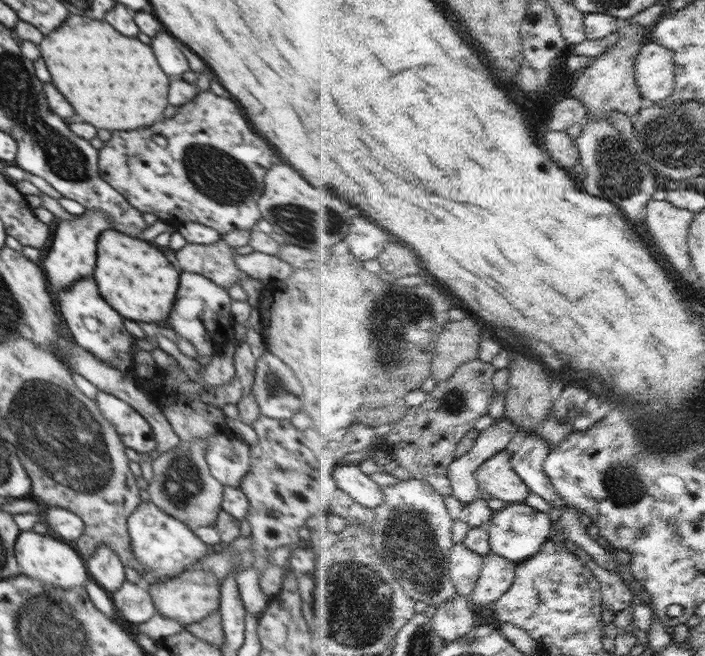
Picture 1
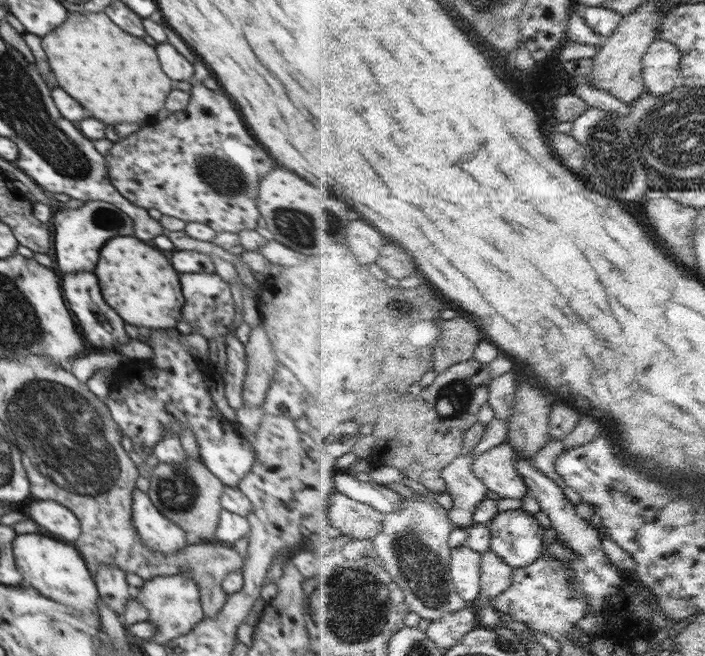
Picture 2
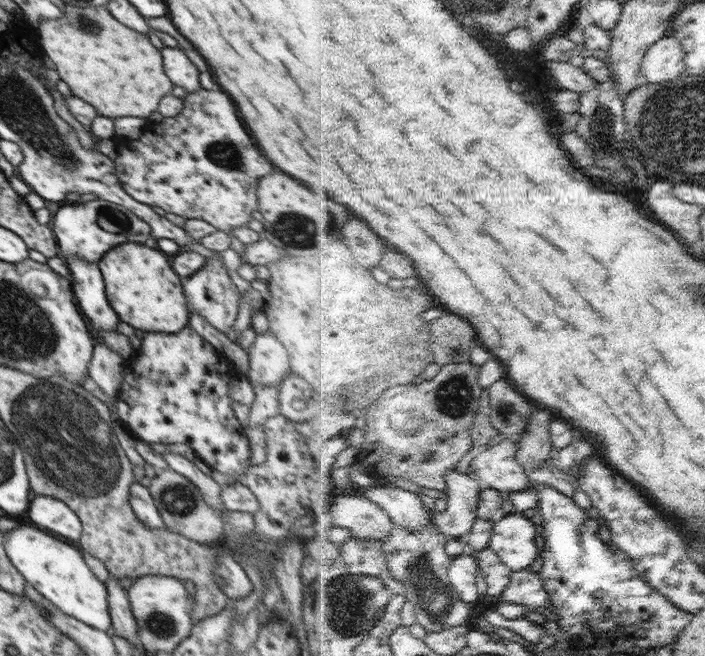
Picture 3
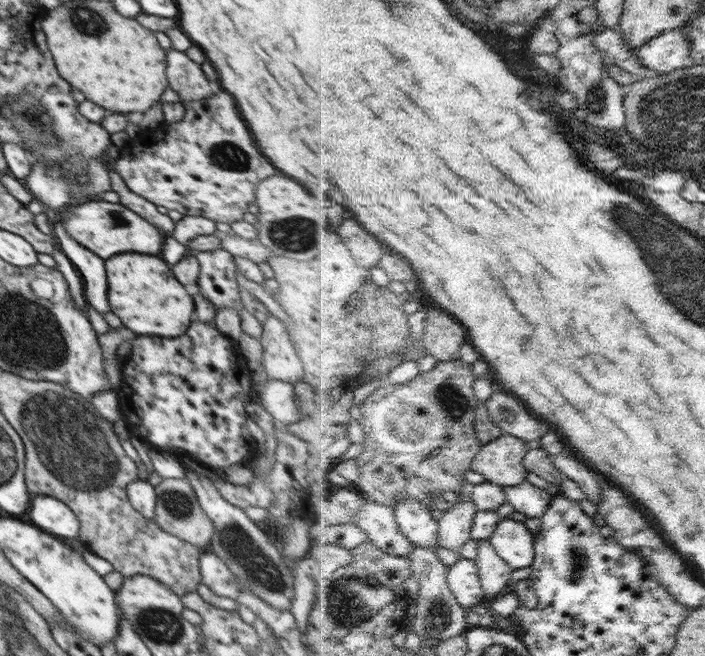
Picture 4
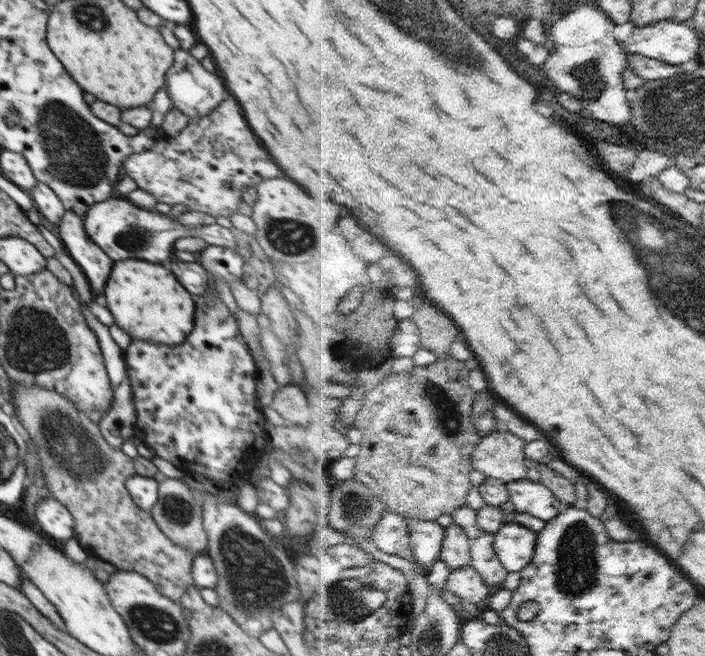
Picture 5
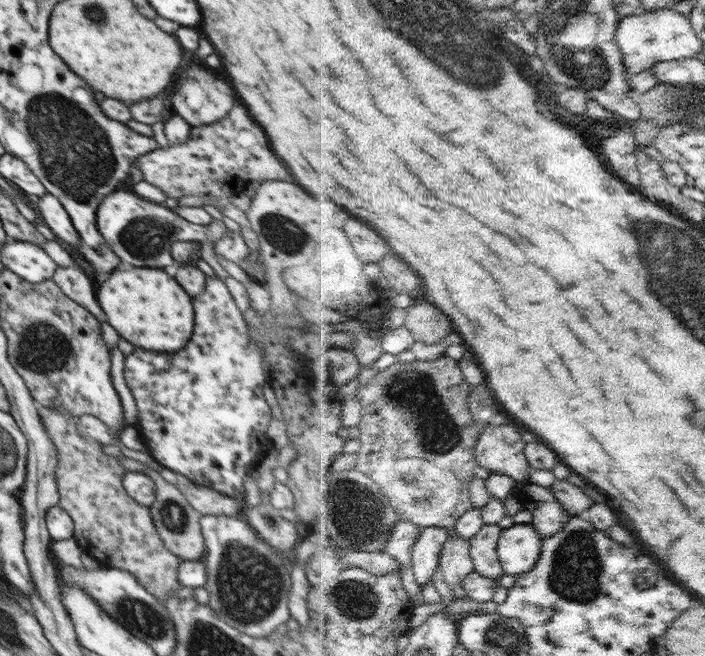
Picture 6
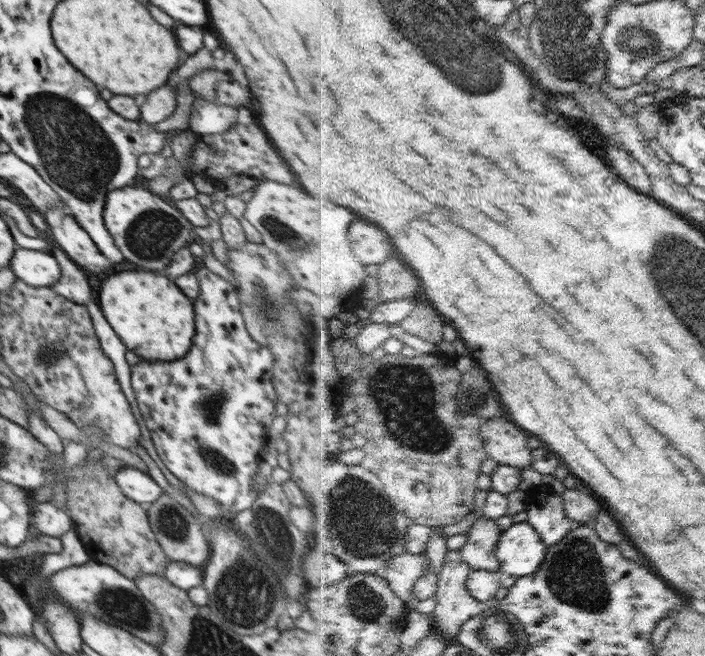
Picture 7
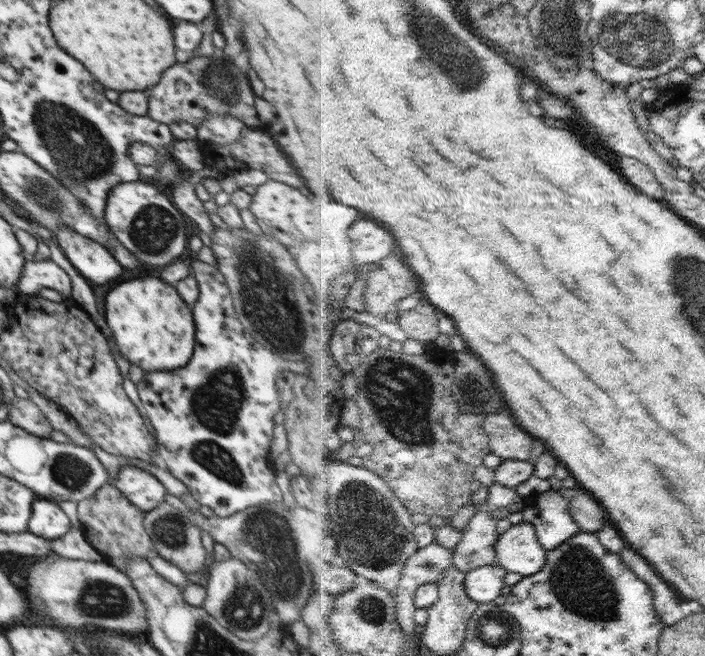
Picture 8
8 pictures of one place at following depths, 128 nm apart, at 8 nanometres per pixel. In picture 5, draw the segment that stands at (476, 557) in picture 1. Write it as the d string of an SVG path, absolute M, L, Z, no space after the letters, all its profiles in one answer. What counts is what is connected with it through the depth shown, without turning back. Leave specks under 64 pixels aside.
M471 563L452 571L446 589L459 598L477 603L490 596L490 587L483 574Z

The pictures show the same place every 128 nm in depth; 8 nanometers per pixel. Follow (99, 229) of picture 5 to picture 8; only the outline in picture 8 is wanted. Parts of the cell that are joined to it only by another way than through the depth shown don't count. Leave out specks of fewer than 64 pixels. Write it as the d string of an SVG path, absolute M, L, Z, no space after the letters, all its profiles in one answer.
M146 182L122 183L109 192L105 222L116 238L144 265L164 266L180 258L188 246L188 232L183 212L166 195Z

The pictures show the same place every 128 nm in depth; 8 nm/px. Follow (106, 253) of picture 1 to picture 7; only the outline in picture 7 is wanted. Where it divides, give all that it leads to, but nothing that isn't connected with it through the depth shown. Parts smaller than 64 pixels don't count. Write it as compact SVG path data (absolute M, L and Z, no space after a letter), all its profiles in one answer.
M122 272L110 276L100 290L100 305L104 318L110 327L120 336L122 343L146 361L174 361L186 356L194 339L195 310L193 299L188 300L174 282L166 276L158 276L154 272Z

